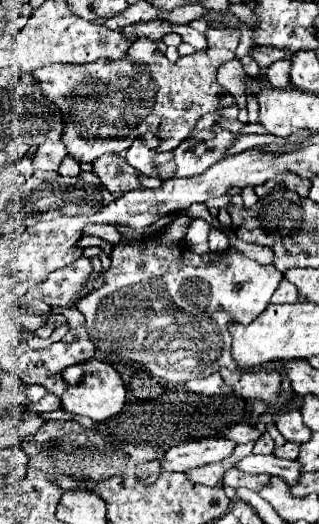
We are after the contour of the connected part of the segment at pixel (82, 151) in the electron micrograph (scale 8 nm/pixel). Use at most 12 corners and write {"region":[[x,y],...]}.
{"region":[[206,48],[34,70],[78,162],[154,134],[172,150],[235,105]]}

